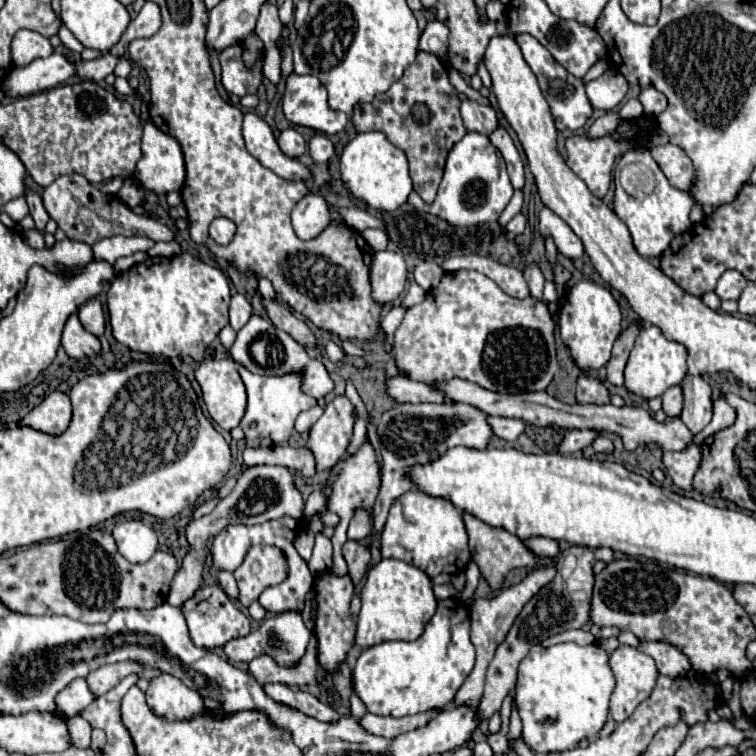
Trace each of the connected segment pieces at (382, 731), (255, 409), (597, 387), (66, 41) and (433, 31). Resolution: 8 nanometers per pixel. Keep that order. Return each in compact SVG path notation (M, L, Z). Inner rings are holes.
M427 710L415 716L403 716L403 718L393 718L393 716L375 716L375 714L365 714L359 722L363 724L363 728L367 728L367 732L377 734L377 736L385 736L385 738L395 738L403 732L415 730L425 726L431 718L435 718L439 712L443 710Z
M239 366L239 376L247 390L247 410L239 422L239 428L245 432L247 448L277 446L289 440L293 432L293 422L301 410L315 406L315 398L309 398L301 392L301 378L297 374L287 376L257 376Z
M585 374L579 376L577 380L577 390L575 390L577 404L609 404L611 392L597 380L597 378L587 378Z
M61 26L61 30L59 30L59 38L61 38L61 42L63 42L63 46L67 50L71 50L71 52L79 52L81 50L81 44L75 40L75 36L65 26Z
M429 20L427 26L425 26L425 30L423 30L423 34L421 34L419 48L417 48L421 52L431 52L431 54L443 58L445 60L443 62L445 64L445 70L451 68L451 62L449 62L449 56L447 56L447 48L449 48L447 36L449 36L449 28L443 22ZM437 46L439 46L439 50L435 50Z

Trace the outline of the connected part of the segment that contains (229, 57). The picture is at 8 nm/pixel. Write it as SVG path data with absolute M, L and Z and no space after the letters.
M233 44L225 50L221 50L219 60L221 60L221 68L223 68L223 86L229 94L237 94L237 96L257 94L261 80L263 80L261 62L247 68L243 62L241 44Z

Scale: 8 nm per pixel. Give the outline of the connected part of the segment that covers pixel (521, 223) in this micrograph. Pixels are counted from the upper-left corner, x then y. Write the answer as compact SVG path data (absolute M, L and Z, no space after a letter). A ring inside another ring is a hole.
M517 214L517 216L505 226L505 238L507 238L507 240L513 240L515 236L519 236L519 234L523 232L525 224L527 224L527 218L525 218L523 214Z

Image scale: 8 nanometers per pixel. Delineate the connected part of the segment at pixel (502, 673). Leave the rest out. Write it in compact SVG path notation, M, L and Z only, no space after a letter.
M571 546L567 550L563 550L557 556L555 568L557 574L555 578L543 586L521 610L521 620L511 626L505 642L497 648L495 658L489 664L487 670L487 680L485 680L485 692L483 698L479 702L477 708L477 718L485 720L489 716L493 716L499 708L503 698L515 688L515 680L517 680L517 666L523 660L523 656L527 656L527 652L531 650L533 644L541 644L545 638L571 630L571 628L583 628L585 624L589 624L589 612L591 612L591 592L593 592L593 564L595 564L595 556L591 548L579 548L579 546Z

